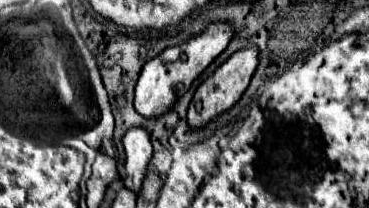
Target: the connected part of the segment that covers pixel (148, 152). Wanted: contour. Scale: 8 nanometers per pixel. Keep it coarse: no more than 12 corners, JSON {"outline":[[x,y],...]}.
{"outline":[[132,126],[122,138],[126,150],[124,186],[138,192],[152,158],[150,136]]}

